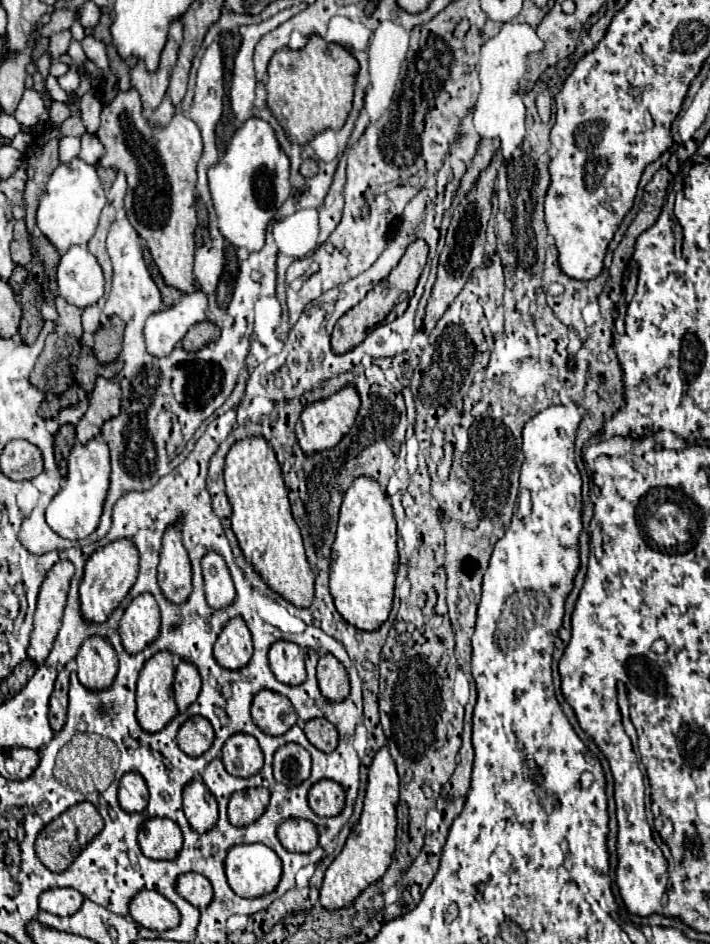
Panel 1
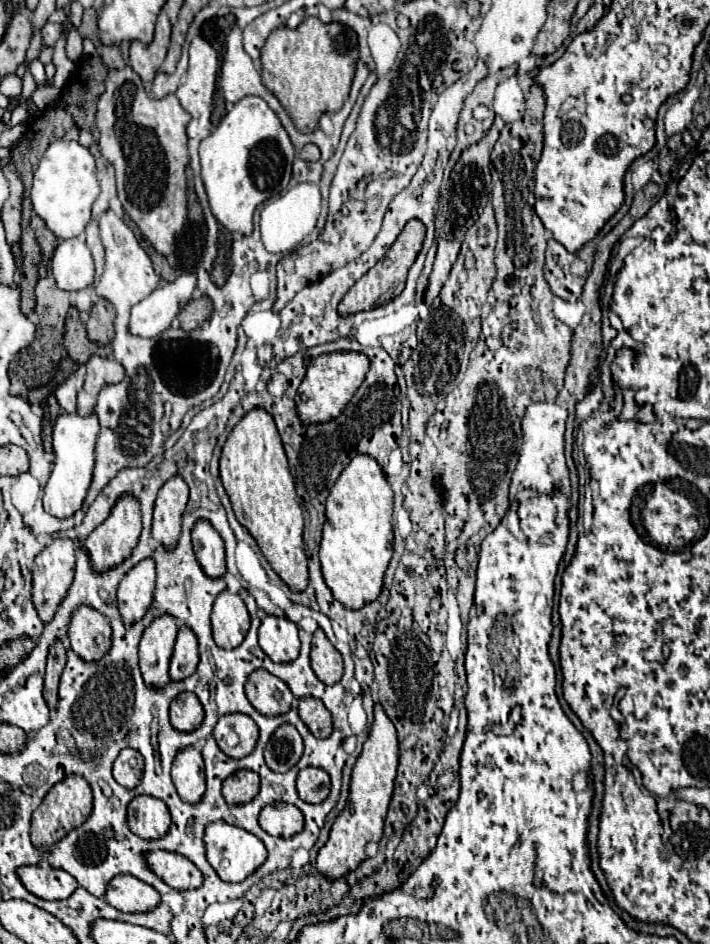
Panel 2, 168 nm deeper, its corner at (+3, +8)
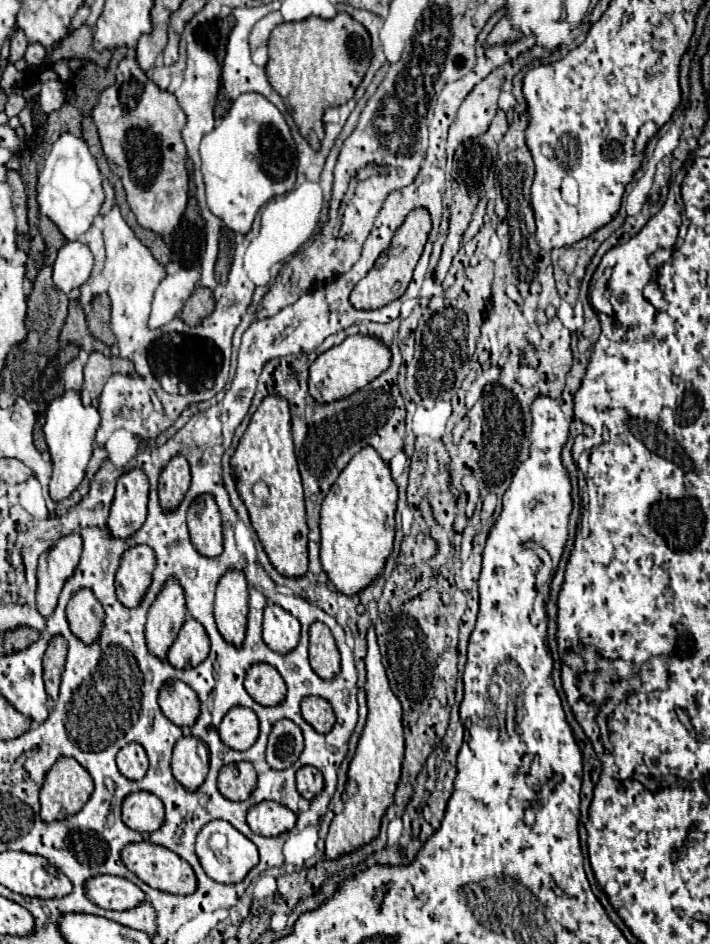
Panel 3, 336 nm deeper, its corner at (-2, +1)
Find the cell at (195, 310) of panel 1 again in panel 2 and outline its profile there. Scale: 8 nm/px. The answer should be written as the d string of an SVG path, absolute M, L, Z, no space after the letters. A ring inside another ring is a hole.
M193 272L179 274L173 282L161 282L143 302L131 308L131 332L141 338L153 338L165 332L179 310L193 298L197 278Z

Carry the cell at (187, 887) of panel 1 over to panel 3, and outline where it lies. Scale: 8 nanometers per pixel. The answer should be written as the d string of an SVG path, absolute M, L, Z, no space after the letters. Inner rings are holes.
M148 841L132 843L124 847L122 859L132 873L154 889L174 895L190 895L198 887L192 867L166 847Z

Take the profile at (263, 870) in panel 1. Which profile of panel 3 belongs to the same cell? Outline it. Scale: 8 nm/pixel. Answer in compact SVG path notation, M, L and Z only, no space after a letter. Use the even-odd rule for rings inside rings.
M210 821L202 827L200 835L196 837L196 855L206 875L218 883L240 883L260 861L258 847L228 821Z

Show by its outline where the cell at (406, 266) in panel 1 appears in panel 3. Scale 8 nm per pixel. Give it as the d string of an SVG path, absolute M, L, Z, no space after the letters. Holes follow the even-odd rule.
M416 209L408 215L408 219L400 225L400 229L396 231L394 239L392 239L392 245L388 249L386 255L382 255L376 265L372 267L372 271L368 271L368 275L352 289L350 293L350 303L356 307L356 309L380 309L396 299L400 299L404 295L404 291L408 289L408 283L412 279L412 271L422 255L422 249L428 241L428 233L432 229L432 221L430 221L430 215L428 211L424 209Z

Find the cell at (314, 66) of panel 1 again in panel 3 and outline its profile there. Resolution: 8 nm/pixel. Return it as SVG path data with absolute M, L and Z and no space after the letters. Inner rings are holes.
M338 13L334 19L308 17L296 23L280 23L268 41L270 61L266 75L272 89L284 99L300 135L310 143L324 139L322 115L328 107L338 107L354 97L364 73L370 67L372 49L368 31L350 15Z

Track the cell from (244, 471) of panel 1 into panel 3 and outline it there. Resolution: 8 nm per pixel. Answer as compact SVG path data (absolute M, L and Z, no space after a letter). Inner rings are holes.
M270 395L262 401L242 435L230 465L234 469L240 499L250 513L252 527L258 533L270 563L284 577L302 577L308 571L308 525L290 433L290 409L284 399Z

